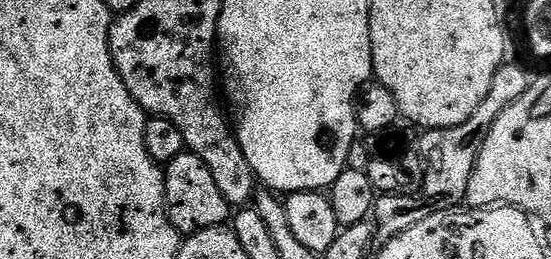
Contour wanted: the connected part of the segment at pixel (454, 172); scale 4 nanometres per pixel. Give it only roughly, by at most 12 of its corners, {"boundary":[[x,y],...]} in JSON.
{"boundary":[[503,64],[463,124],[424,131],[420,196],[374,201],[386,239],[465,202],[497,117],[531,85]]}

